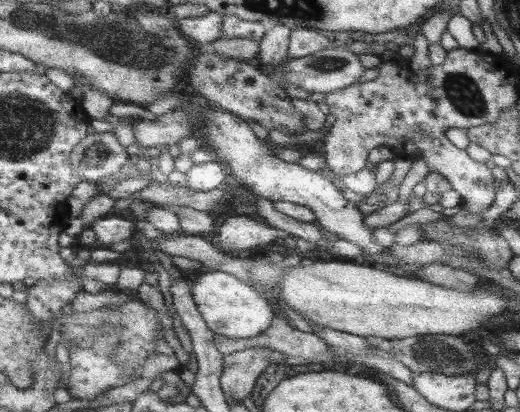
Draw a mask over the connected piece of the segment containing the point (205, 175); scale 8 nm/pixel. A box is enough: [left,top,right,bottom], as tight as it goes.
[186,159,231,191]

